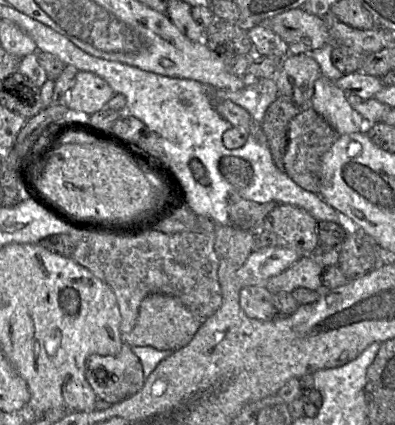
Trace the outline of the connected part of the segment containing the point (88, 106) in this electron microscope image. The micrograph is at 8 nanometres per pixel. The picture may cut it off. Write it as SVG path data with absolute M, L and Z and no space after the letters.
M79 71L69 93L70 109L89 115L106 107L115 92L102 77L87 71Z

